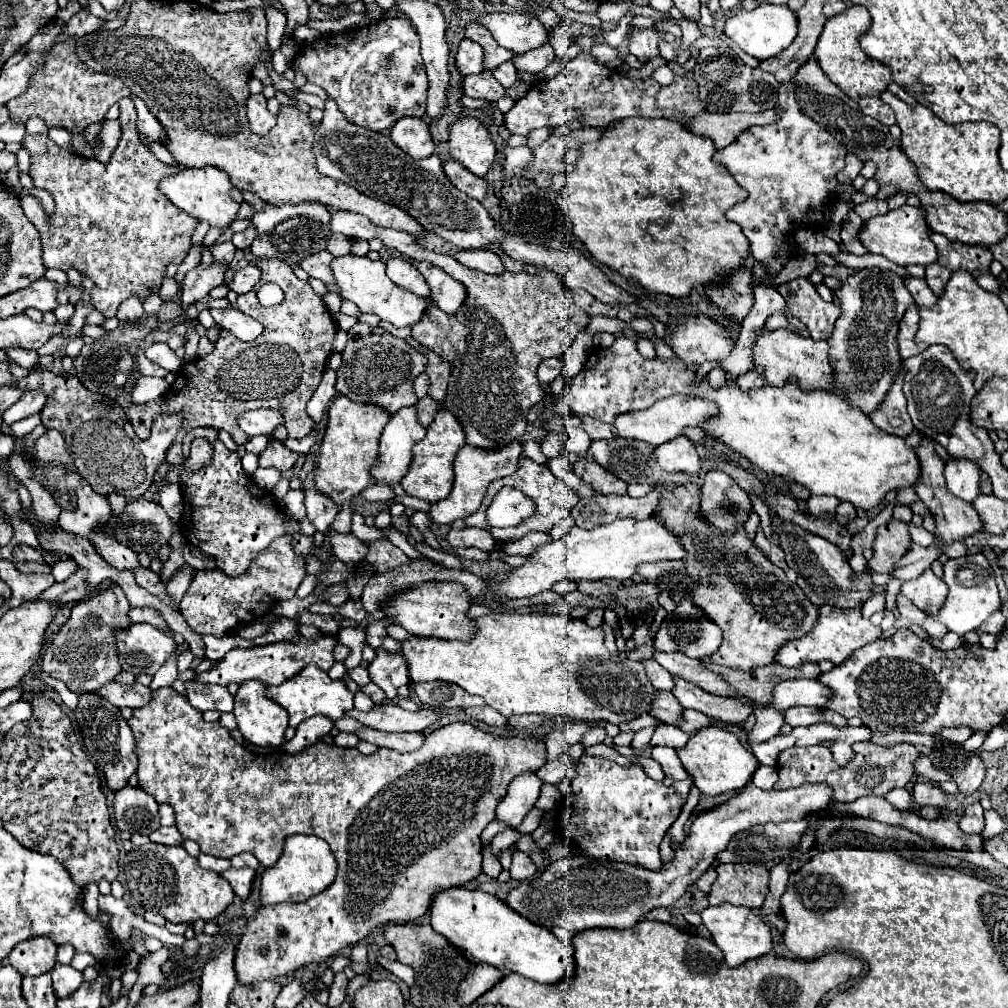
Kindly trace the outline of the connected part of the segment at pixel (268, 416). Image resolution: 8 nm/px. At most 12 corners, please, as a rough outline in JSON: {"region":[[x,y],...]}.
{"region":[[276,408],[242,414],[248,436],[270,436],[284,416]]}

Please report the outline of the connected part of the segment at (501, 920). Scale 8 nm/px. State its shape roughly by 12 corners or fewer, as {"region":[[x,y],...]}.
{"region":[[438,890],[430,924],[474,960],[542,984],[572,944],[482,890]]}

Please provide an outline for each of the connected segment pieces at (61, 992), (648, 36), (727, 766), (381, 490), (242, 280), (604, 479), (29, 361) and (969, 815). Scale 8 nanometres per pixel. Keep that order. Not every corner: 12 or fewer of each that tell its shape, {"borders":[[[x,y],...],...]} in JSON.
{"borders":[[[56,964],[50,976],[58,998],[72,996],[82,972]],[[630,29],[628,50],[640,62],[660,56],[658,40],[672,42],[672,33]],[[700,729],[678,758],[706,796],[742,790],[758,758],[736,734]],[[384,484],[369,486],[360,495],[368,501],[386,501],[395,496]],[[248,264],[228,284],[236,294],[246,294],[258,284],[262,270]],[[590,456],[576,474],[598,494],[626,494],[626,482],[602,470]],[[26,348],[6,350],[8,360],[18,366],[36,366],[38,352]],[[974,802],[964,810],[960,828],[966,834],[982,834],[984,808]]]}

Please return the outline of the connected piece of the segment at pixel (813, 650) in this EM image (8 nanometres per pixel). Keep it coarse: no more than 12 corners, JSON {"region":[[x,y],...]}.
{"region":[[822,606],[818,626],[776,662],[840,666],[882,636],[860,610]]}

